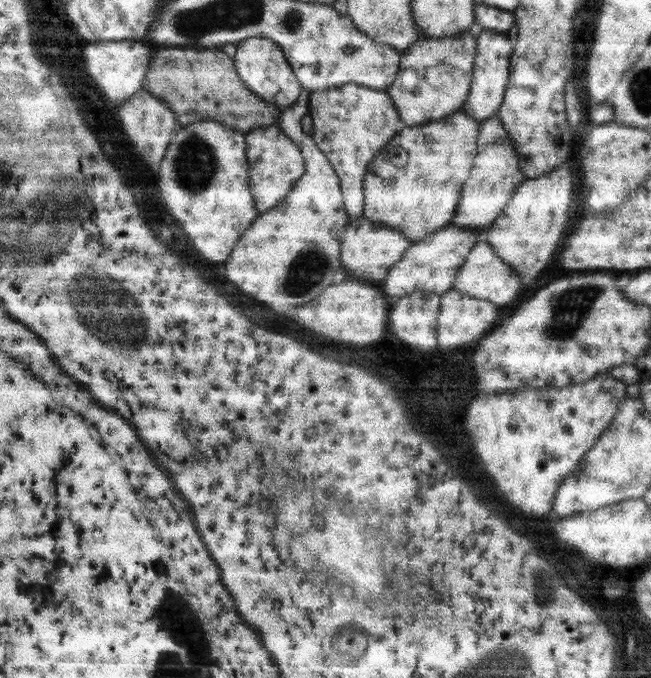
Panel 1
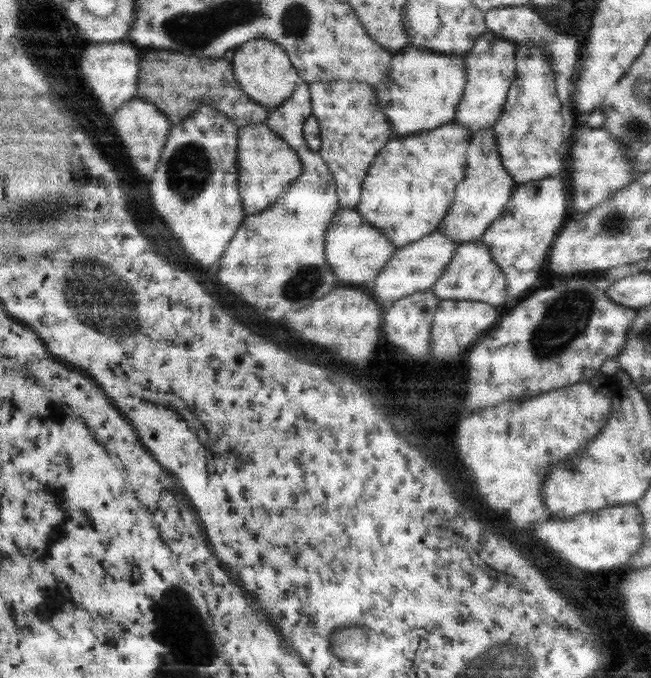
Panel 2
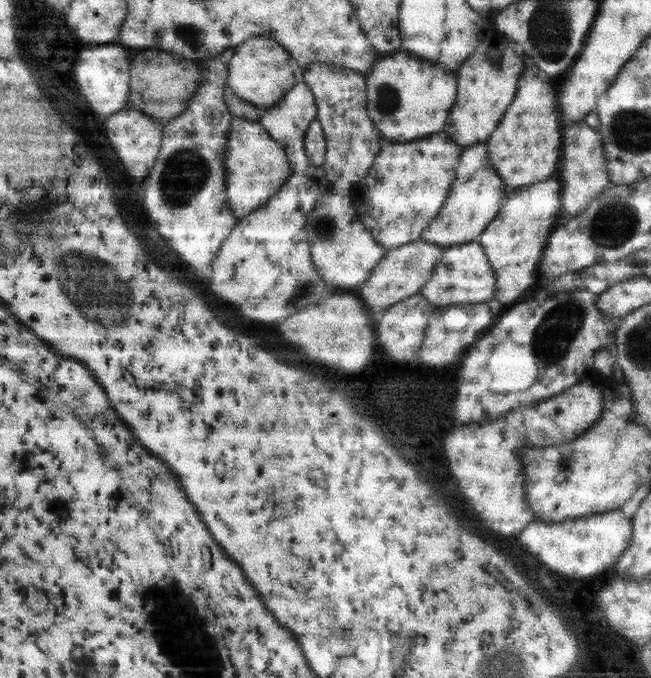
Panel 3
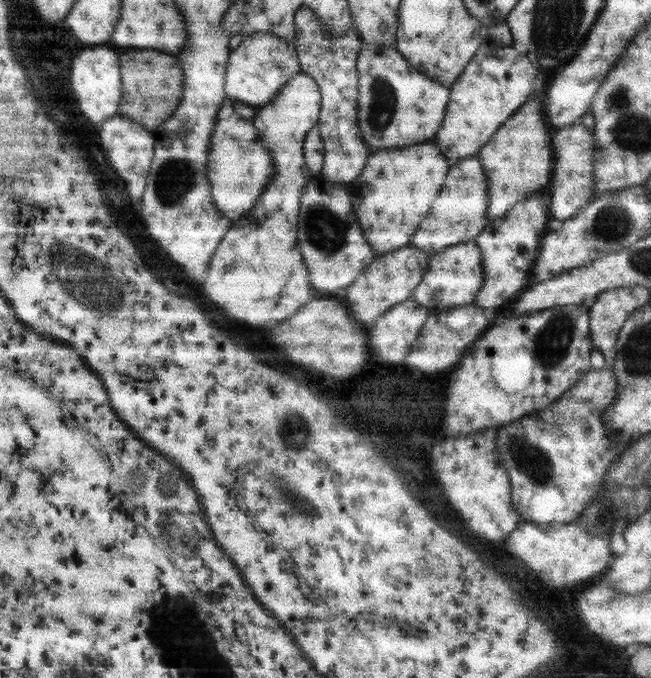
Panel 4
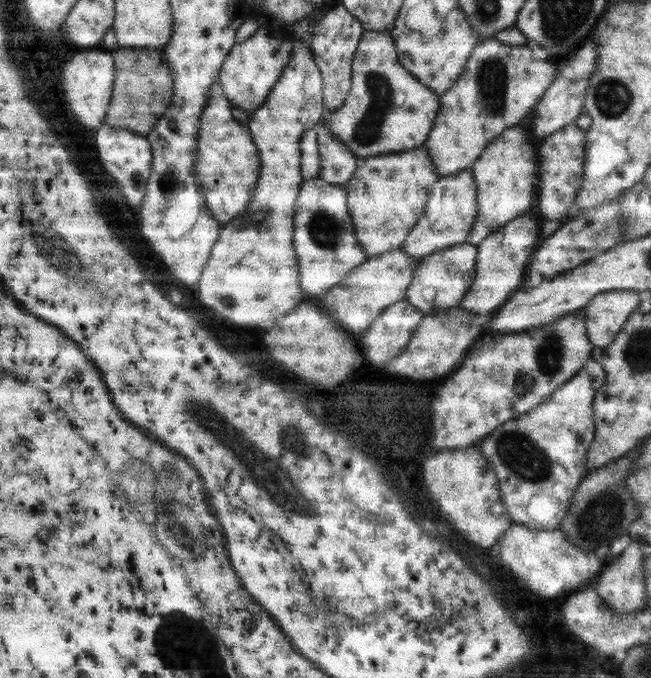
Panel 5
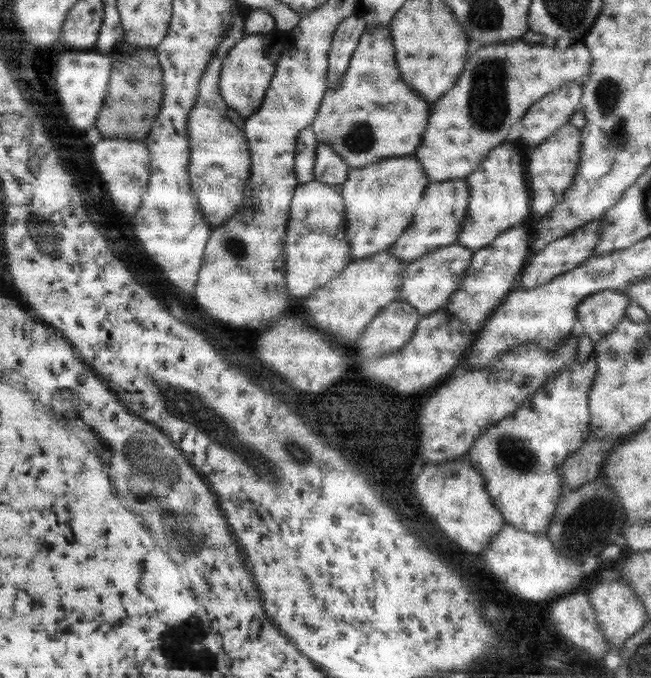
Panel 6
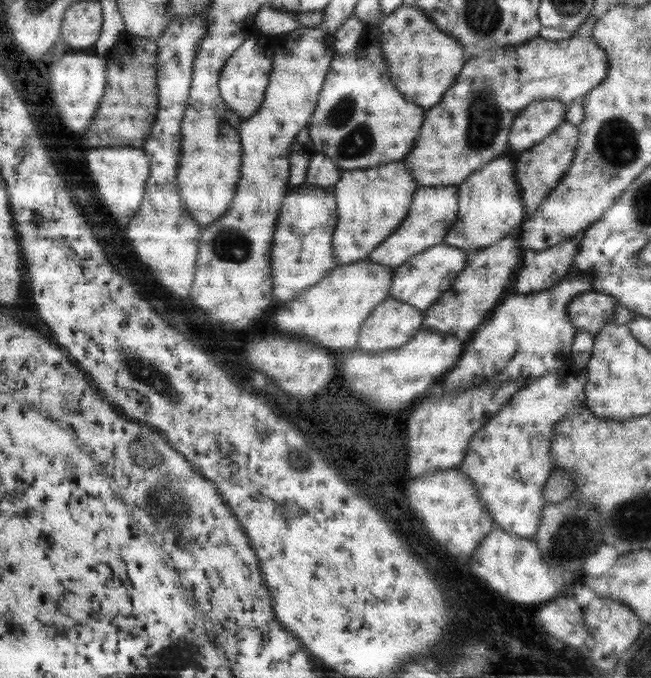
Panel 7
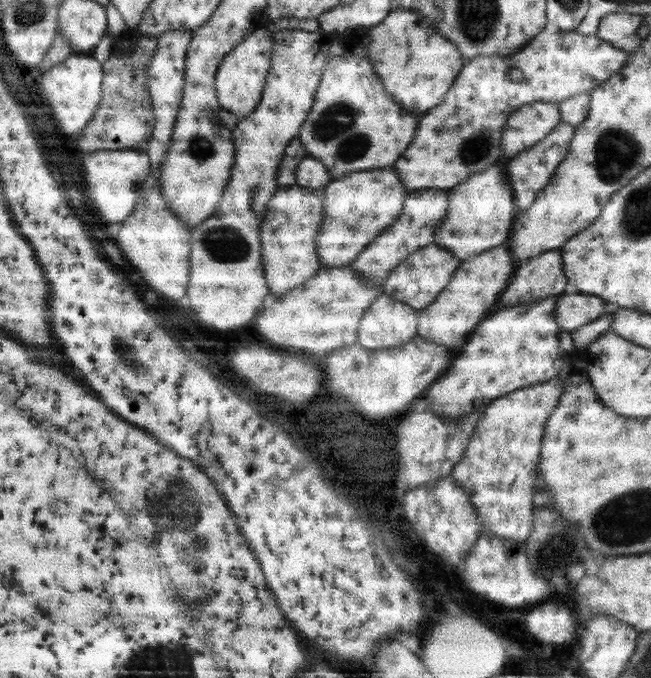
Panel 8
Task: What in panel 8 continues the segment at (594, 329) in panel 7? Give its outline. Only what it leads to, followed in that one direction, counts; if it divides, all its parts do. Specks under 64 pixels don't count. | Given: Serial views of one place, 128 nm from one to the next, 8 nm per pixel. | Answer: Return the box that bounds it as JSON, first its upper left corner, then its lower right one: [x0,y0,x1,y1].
[554,290,608,332]

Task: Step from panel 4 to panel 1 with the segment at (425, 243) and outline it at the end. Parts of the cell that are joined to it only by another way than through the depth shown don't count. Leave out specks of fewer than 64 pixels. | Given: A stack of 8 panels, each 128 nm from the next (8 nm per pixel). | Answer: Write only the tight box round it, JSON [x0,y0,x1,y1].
[449,115,524,232]

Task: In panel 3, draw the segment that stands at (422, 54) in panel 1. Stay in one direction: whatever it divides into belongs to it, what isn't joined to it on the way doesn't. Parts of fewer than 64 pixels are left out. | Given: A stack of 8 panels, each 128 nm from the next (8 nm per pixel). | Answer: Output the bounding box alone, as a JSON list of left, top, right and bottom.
[363,48,457,142]

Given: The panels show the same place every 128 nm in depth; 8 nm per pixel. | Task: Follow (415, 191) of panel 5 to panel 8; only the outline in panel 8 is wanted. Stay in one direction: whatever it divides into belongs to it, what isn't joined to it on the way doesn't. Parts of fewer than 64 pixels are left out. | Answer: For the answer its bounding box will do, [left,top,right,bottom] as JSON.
[315,167,406,267]

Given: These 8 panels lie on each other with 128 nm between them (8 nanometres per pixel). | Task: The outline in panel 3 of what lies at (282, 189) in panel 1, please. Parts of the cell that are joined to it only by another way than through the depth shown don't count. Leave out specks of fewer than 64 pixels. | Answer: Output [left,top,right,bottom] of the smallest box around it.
[224,116,290,218]

